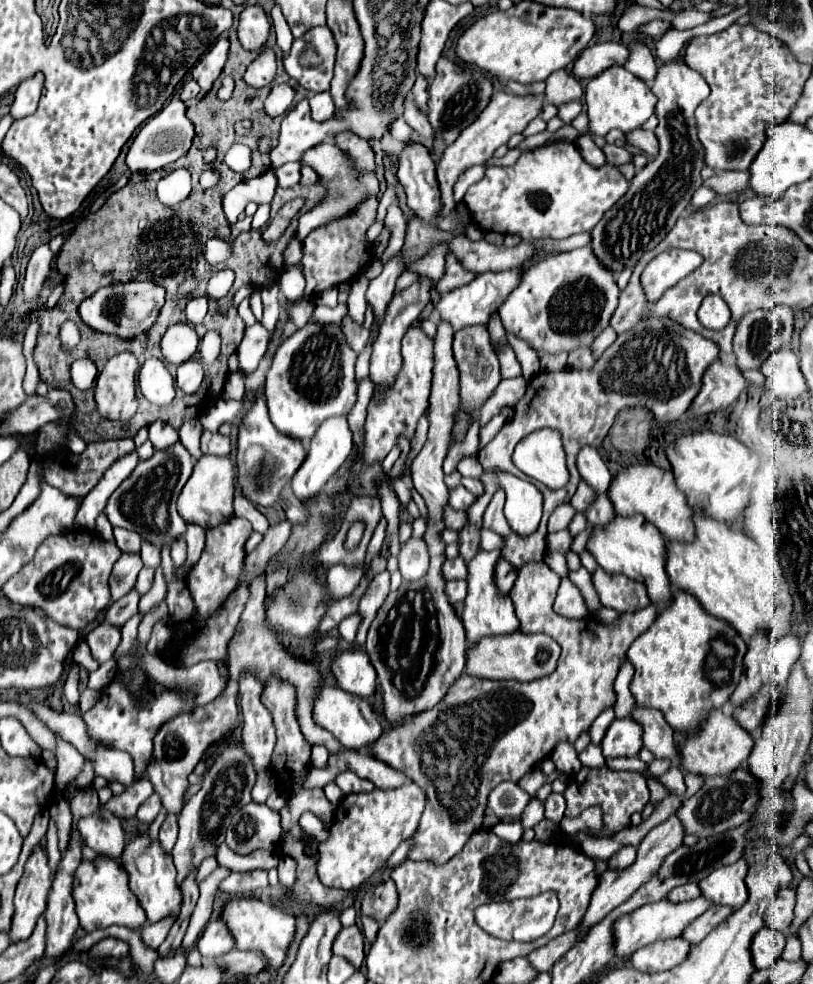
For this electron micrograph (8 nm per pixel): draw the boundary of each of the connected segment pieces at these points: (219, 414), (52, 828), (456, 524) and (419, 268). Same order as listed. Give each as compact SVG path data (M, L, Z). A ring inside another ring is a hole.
M220 399L204 417L200 417L200 421L202 421L202 427L206 431L218 431L218 427L224 421L234 421L234 417L240 411L242 411L242 401L224 401L224 399Z
M50 821L48 825L48 833L46 833L48 845L46 845L46 855L48 855L48 865L52 869L52 873L56 871L56 863L60 863L60 851L58 851L58 837L56 837L56 825Z
M446 507L446 511L444 511L444 523L446 523L446 529L460 531L468 523L468 513L466 511L454 511L454 509Z
M442 241L436 249L432 249L432 253L428 253L428 257L422 257L420 261L416 261L416 265L412 265L412 271L422 273L432 277L434 281L438 281L444 273L444 255L448 245L444 245L446 241Z

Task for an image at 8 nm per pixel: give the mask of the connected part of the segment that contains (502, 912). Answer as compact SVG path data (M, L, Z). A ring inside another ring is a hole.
M540 893L536 897L522 897L522 899L512 899L512 901L490 901L484 903L476 909L474 917L476 923L490 935L498 939L510 939L510 941L532 941L542 935L546 935L552 925L554 917L558 913L558 899L556 893Z

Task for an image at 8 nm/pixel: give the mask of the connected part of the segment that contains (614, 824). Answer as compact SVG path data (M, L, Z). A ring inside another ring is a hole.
M582 767L580 773L570 777L568 789L564 791L564 799L566 799L565 816L567 817L578 817L584 809L598 805L602 809L602 821L604 821L598 837L612 837L630 825L630 817L634 813L644 809L644 805L650 801L650 791L646 779L640 773L612 771L608 767L602 769Z

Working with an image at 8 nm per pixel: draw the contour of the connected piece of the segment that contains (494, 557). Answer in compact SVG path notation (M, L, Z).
M500 549L494 551L478 551L472 561L468 561L468 595L464 599L462 623L466 627L468 643L476 643L484 635L506 635L518 631L518 619L512 613L512 601L508 595L500 595L496 589L494 567L500 559Z

